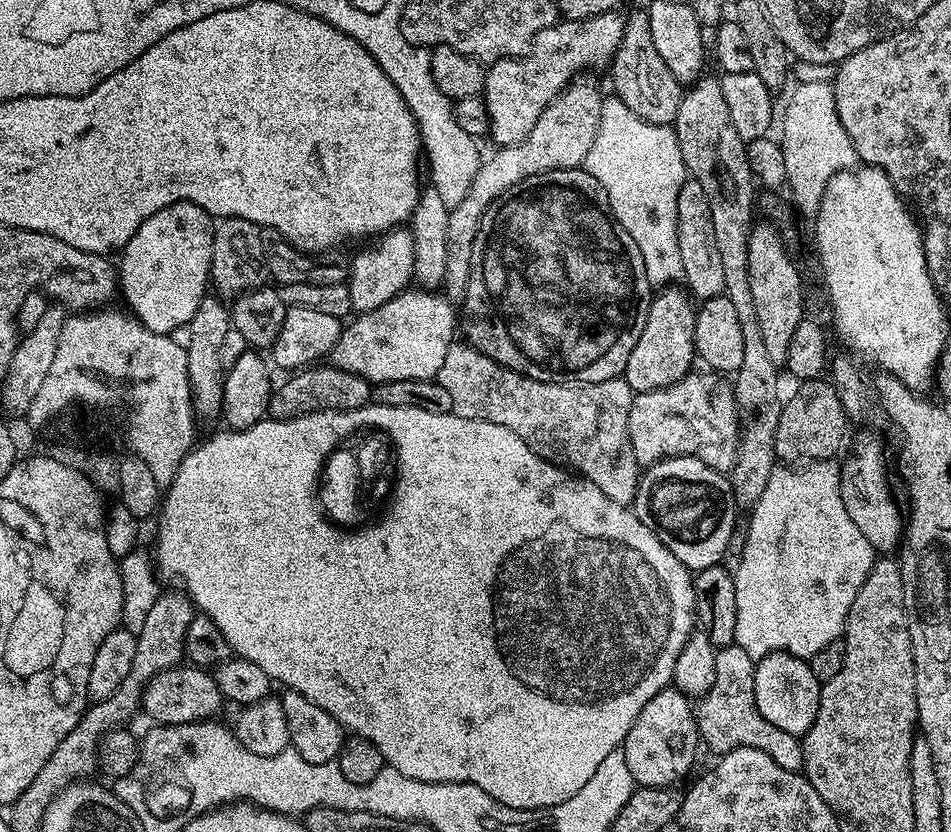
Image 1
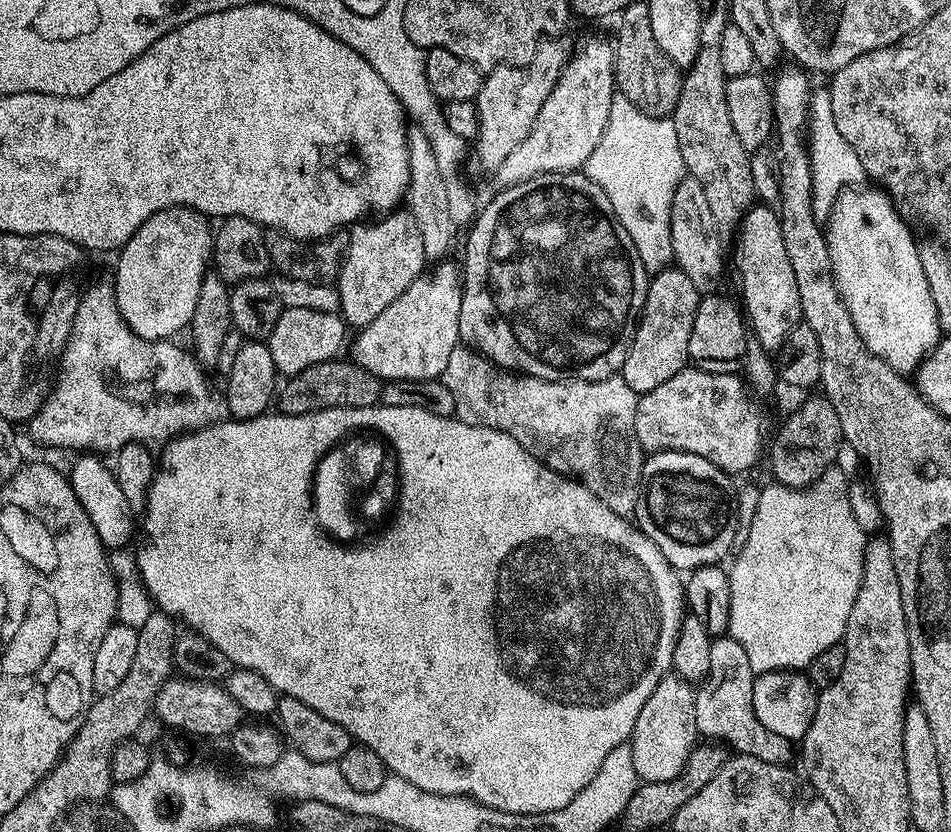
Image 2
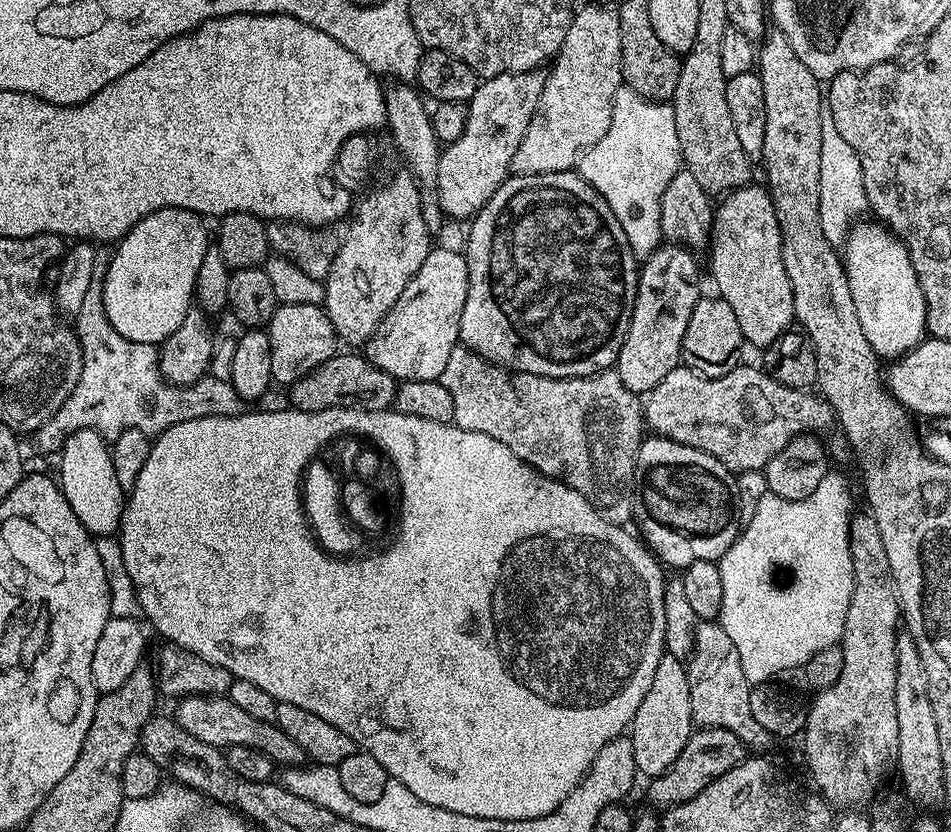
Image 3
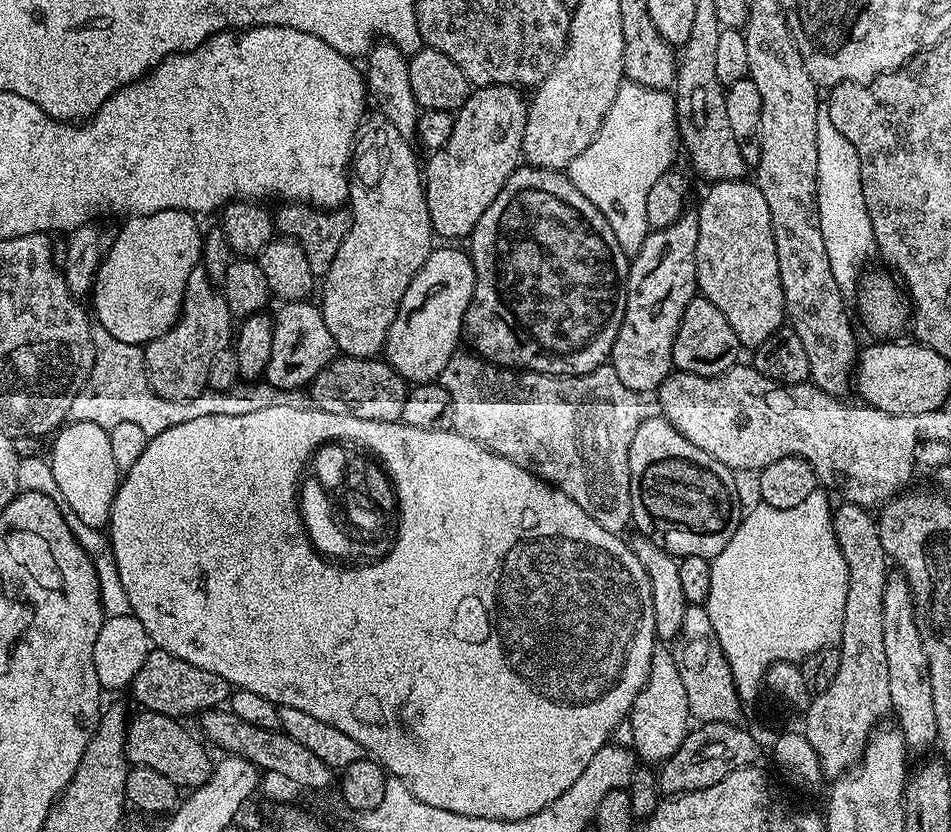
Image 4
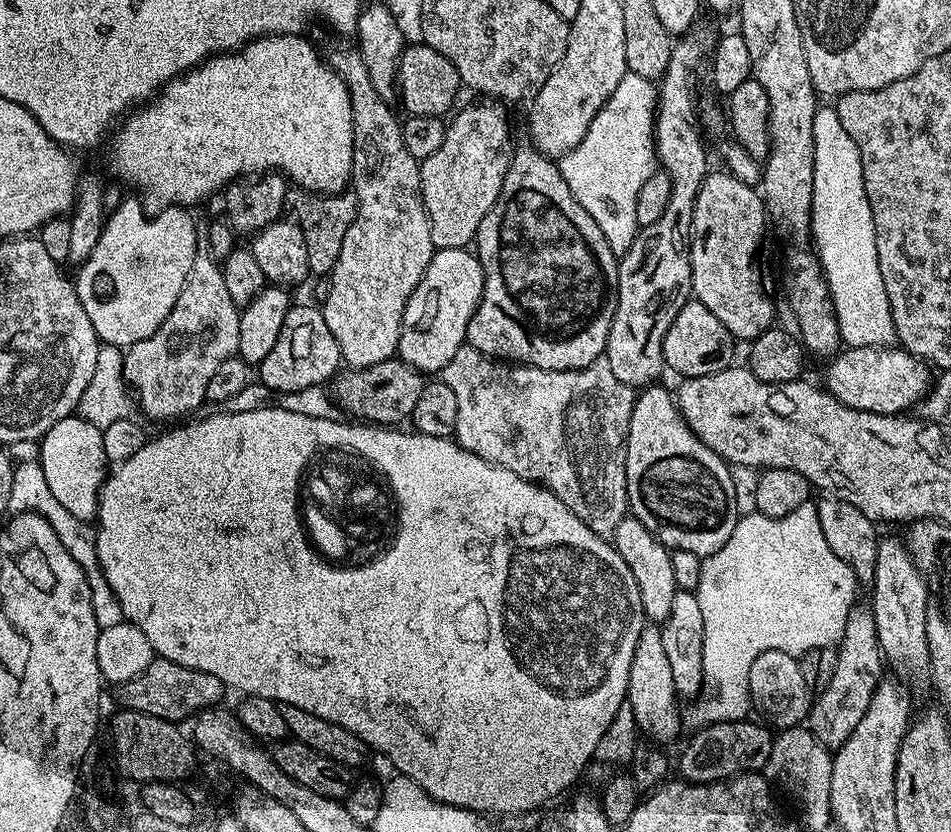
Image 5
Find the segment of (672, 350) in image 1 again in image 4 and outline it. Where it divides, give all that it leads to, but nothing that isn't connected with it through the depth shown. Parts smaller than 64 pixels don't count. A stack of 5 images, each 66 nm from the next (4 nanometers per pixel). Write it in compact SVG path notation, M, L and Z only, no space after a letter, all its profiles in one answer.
M685 211L670 226L649 231L646 242L642 242L642 250L631 257L628 266L628 285L626 286L626 310L622 318L622 326L618 326L618 338L614 338L614 346L610 357L610 367L618 374L622 386L626 390L634 390L638 394L655 393L667 376L671 376L672 347L678 334L678 326L682 322L682 314L686 314L686 306L698 295L696 287L696 239L698 238L698 222L696 212Z

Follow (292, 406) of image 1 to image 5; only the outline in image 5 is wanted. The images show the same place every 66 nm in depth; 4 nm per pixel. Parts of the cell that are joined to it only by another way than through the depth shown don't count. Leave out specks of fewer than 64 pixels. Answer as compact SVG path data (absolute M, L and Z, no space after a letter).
M393 358L386 362L378 362L369 368L349 368L345 367L343 370L336 373L330 381L330 392L334 397L337 405L341 409L344 408L348 412L353 412L353 417L363 418L365 421L371 422L377 426L400 426L400 424L411 417L415 404L418 398L422 395L426 383L425 373L419 372L414 366L410 366L399 358Z

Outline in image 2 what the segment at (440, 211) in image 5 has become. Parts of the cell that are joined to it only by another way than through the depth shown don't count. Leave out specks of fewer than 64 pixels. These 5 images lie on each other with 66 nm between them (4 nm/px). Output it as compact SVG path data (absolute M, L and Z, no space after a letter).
M564 38L555 42L545 42L538 46L534 58L522 67L503 64L491 69L481 79L480 92L476 95L475 105L478 110L478 132L474 141L476 160L482 167L494 170L502 164L502 158L530 134L530 126L534 126L534 118L538 118L538 110L542 110L542 102L550 98L550 90L558 82L560 72L568 63L570 44Z

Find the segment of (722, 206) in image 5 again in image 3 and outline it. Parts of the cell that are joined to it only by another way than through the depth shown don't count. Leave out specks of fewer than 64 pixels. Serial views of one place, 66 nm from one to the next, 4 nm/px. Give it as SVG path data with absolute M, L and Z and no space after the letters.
M753 182L745 188L735 188L727 193L715 205L712 213L712 280L716 283L715 291L726 302L730 302L730 310L734 310L734 318L738 318L738 326L742 326L742 334L749 345L757 350L769 348L783 332L793 327L794 290L790 290L790 278L786 275L786 266L782 262L782 234L778 230L778 214L774 214L774 202L770 198L767 187Z

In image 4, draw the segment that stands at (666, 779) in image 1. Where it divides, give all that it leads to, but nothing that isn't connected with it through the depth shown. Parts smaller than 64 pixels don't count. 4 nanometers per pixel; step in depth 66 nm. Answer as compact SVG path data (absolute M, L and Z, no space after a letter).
M657 646L650 658L650 672L638 698L634 698L632 711L628 713L627 727L632 727L631 747L645 765L660 766L671 758L682 745L690 731L690 713L686 686L682 686L682 674L678 674L678 662L673 649Z

